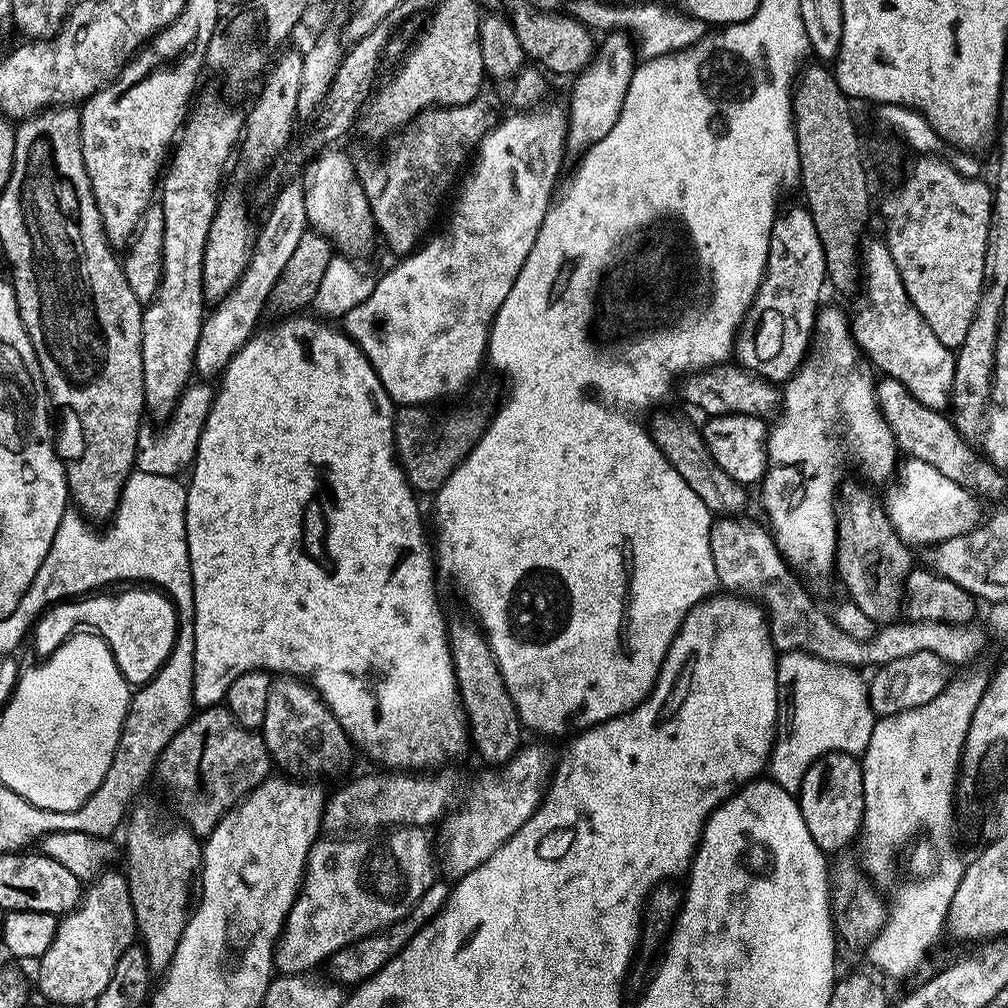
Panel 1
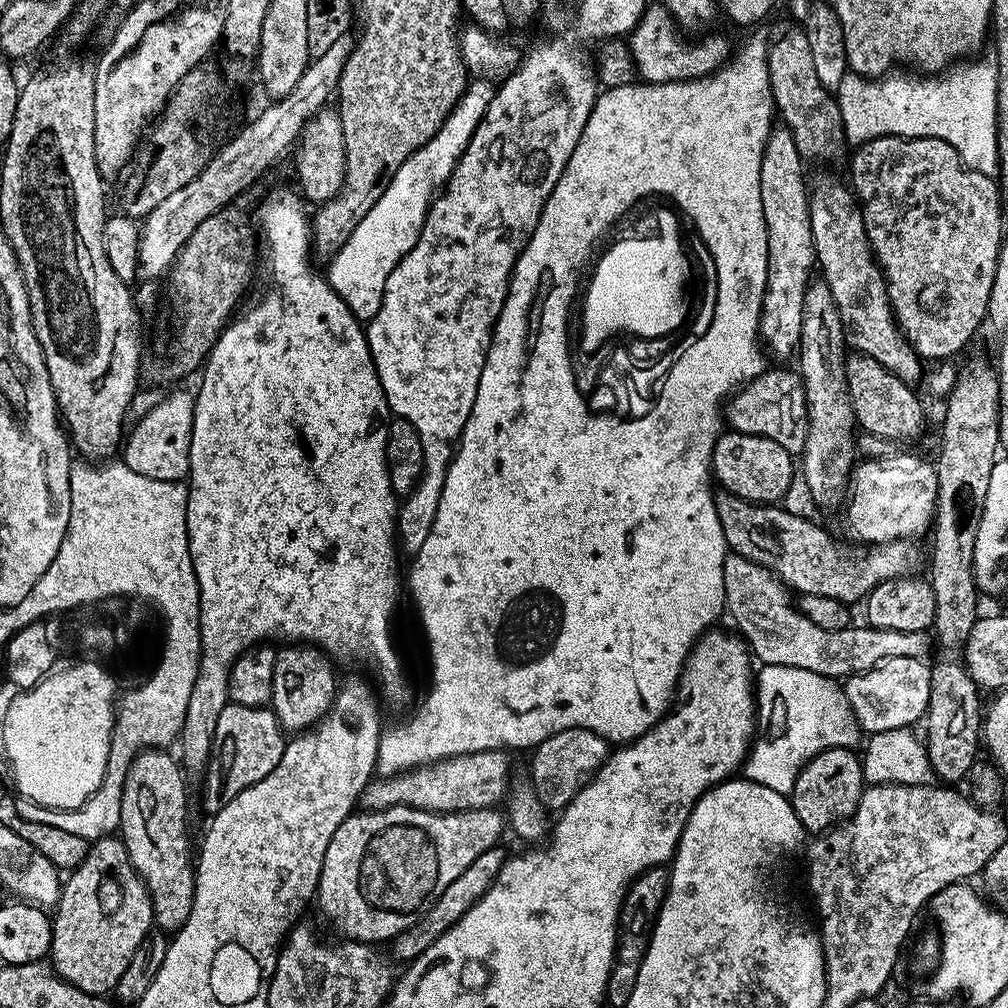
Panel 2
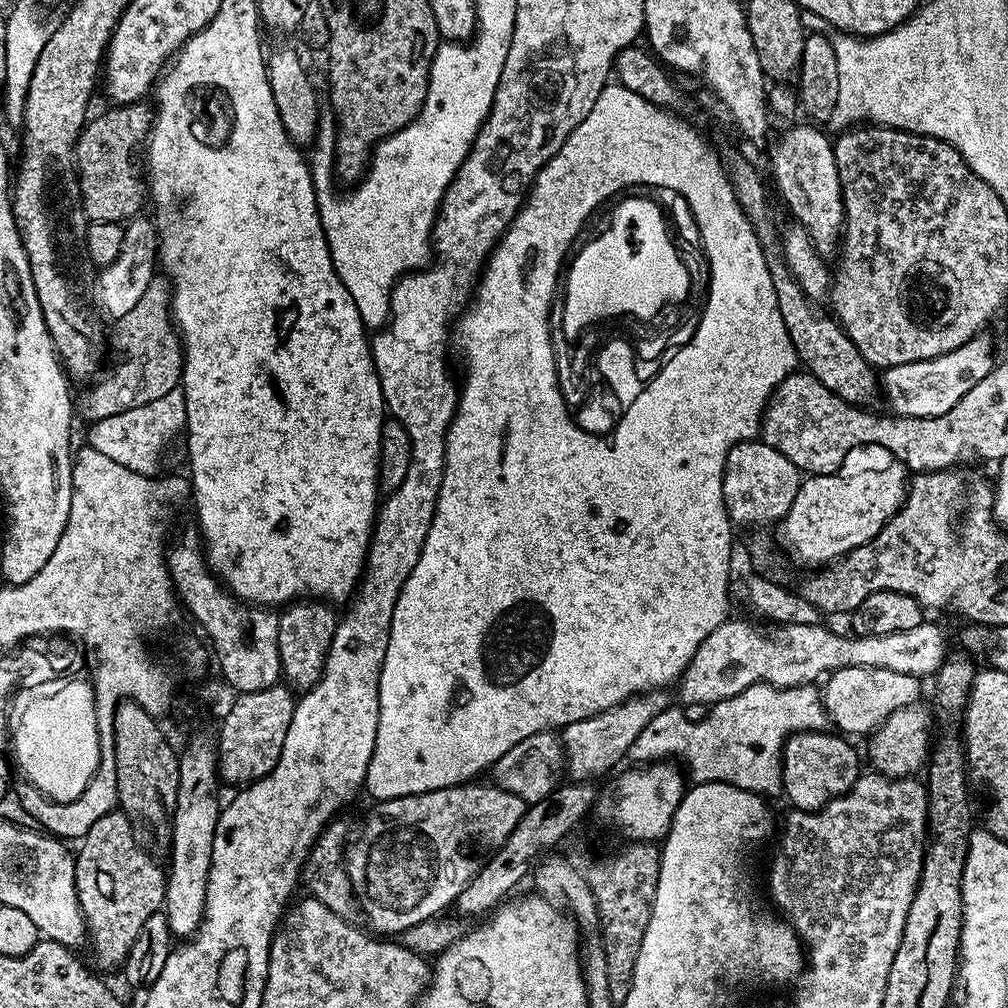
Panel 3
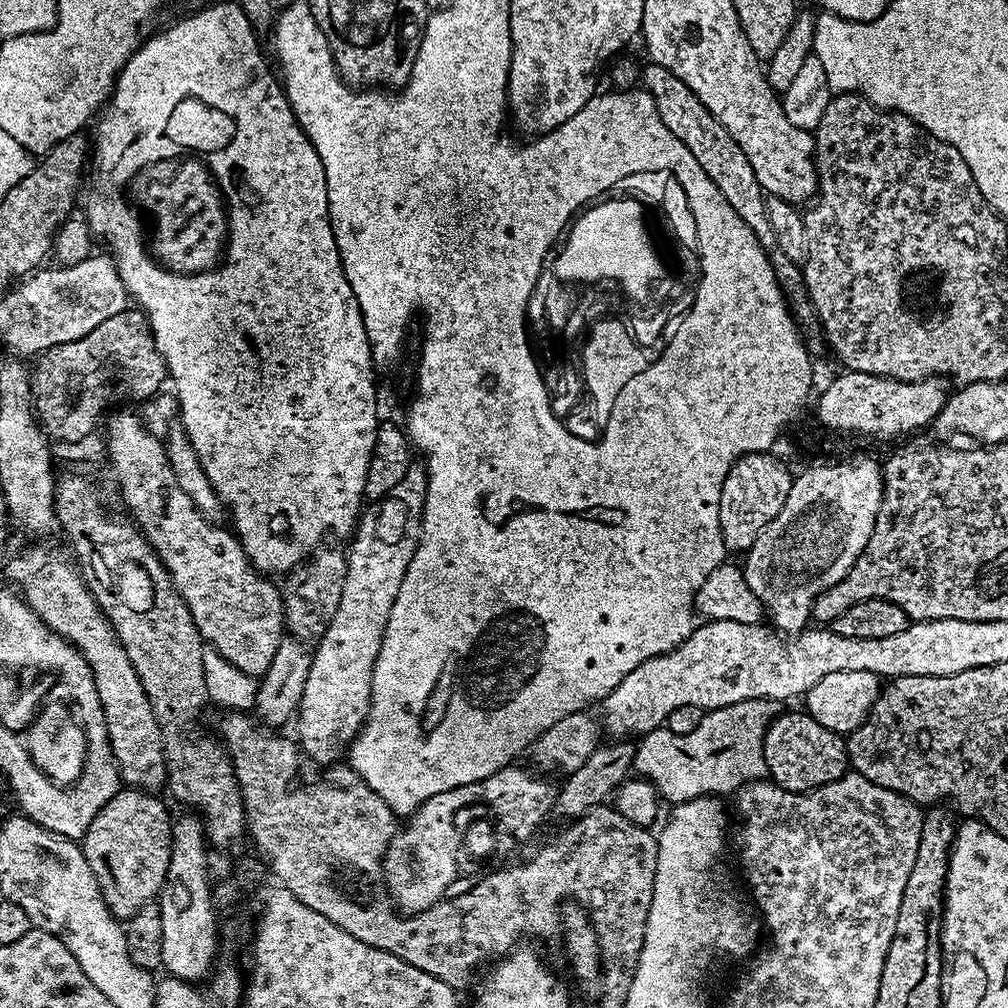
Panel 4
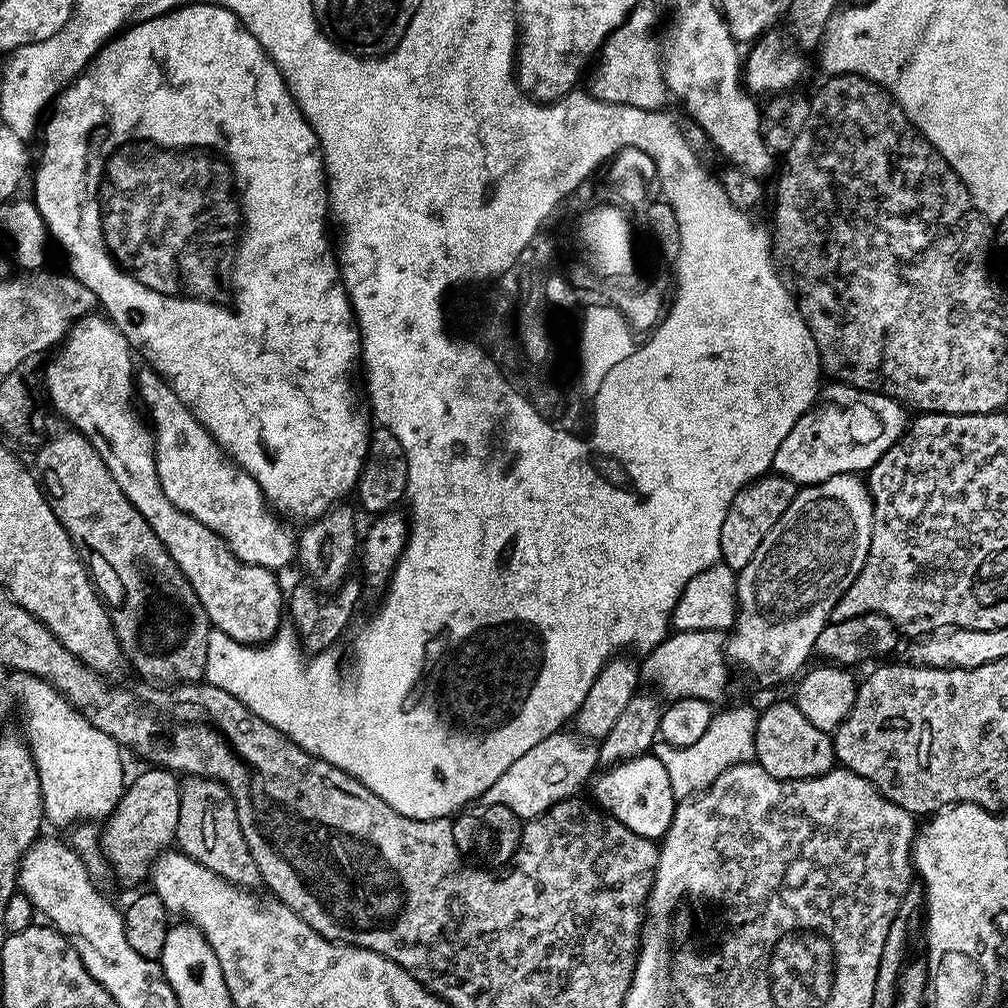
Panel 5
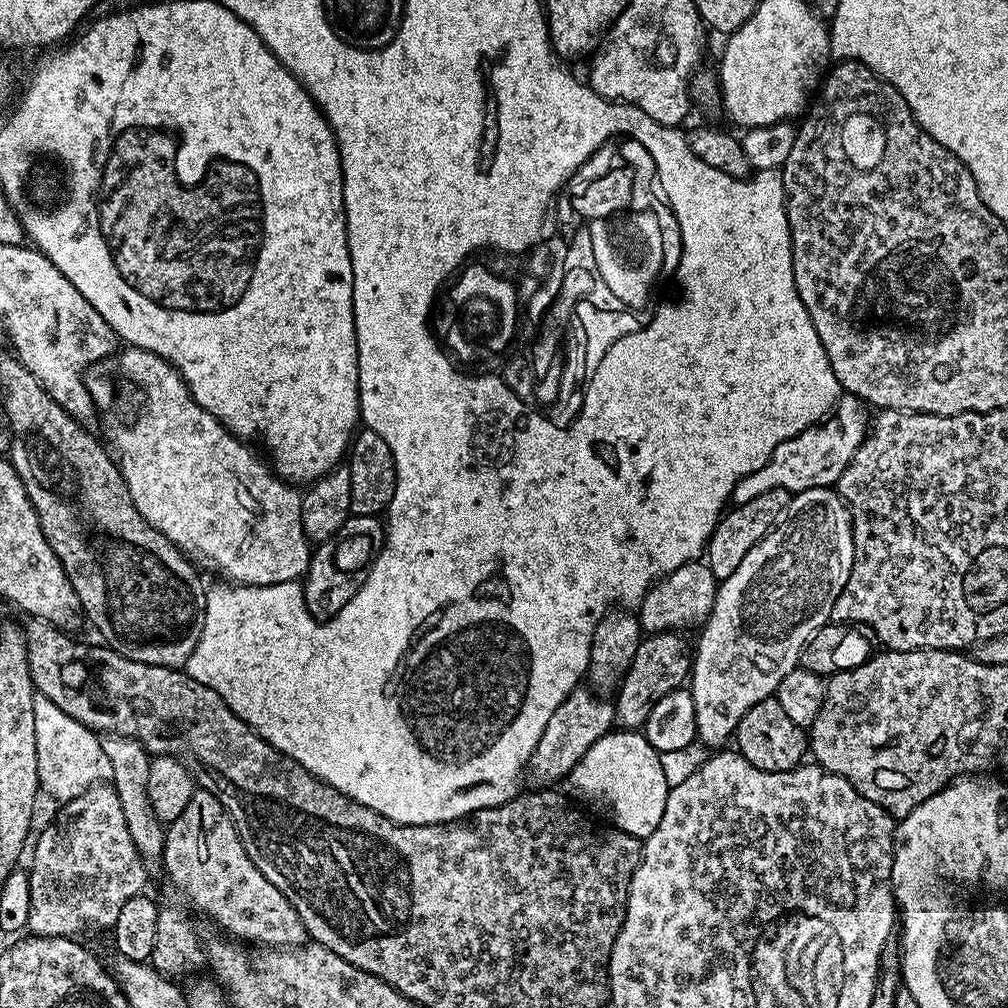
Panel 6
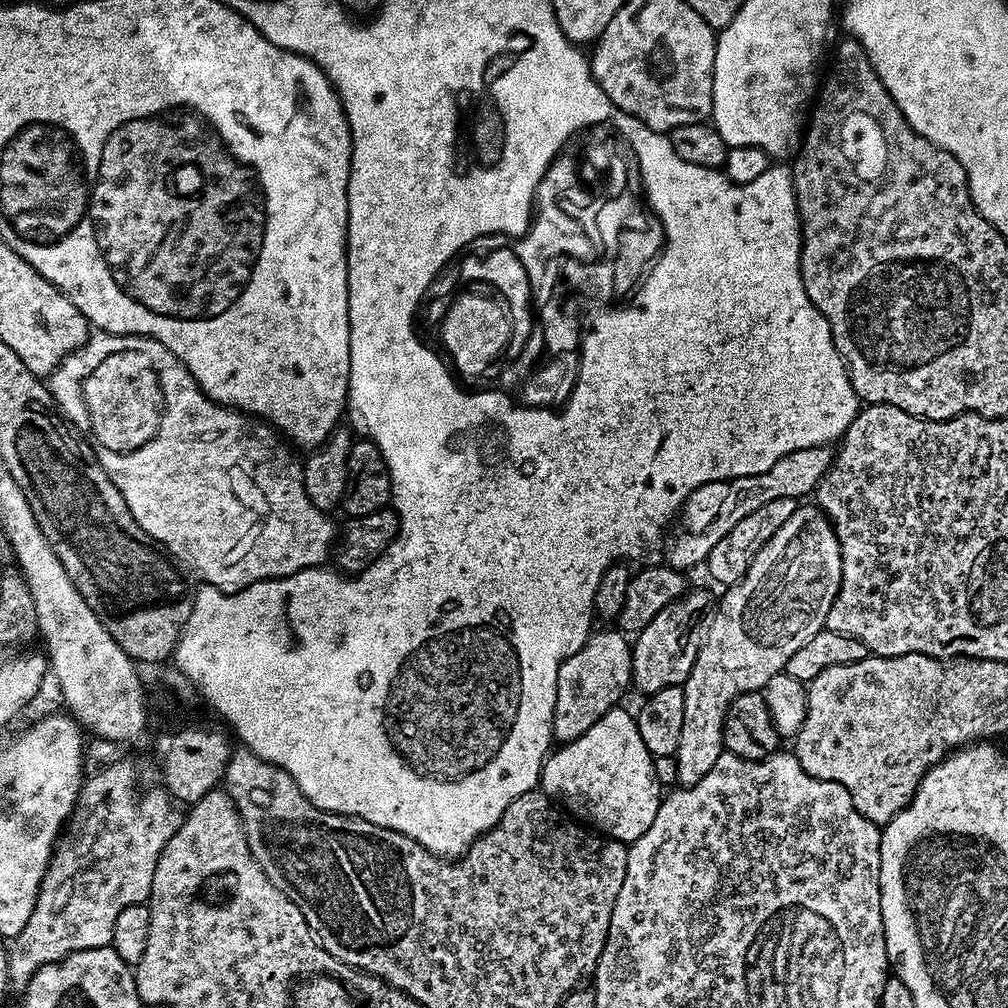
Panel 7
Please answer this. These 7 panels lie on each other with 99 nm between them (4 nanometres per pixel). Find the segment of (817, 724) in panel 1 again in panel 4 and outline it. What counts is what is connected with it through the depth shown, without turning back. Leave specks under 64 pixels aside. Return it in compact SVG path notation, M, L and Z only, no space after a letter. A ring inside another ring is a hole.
M744 699L742 702L731 703L730 706L709 709L694 731L678 735L667 726L655 728L639 737L635 756L632 759L637 777L647 778L656 787L659 799L675 806L688 800L697 800L700 796L729 792L735 794L744 787L746 782L760 782L768 776L765 760L765 732L778 714L775 701L762 699Z

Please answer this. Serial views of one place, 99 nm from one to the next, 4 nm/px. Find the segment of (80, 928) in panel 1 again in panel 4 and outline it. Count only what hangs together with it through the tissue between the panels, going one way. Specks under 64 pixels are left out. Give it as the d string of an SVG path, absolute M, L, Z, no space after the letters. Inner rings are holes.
M122 788L102 806L80 841L104 902L119 920L127 920L160 893L172 853L172 814L153 793Z

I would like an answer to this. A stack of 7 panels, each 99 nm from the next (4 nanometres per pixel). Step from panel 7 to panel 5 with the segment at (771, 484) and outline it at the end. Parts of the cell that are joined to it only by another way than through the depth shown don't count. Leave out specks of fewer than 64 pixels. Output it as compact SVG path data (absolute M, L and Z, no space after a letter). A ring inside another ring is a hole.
M843 382L828 383L821 387L812 408L806 410L806 414L802 414L798 422L794 422L794 430L790 430L786 438L782 438L782 446L778 446L772 459L771 471L777 476L785 476L797 486L826 482L826 478L835 476L867 473L868 469L876 465L878 457L904 435L910 423L910 416L904 413L905 405L895 395L887 396L884 390L856 388Z

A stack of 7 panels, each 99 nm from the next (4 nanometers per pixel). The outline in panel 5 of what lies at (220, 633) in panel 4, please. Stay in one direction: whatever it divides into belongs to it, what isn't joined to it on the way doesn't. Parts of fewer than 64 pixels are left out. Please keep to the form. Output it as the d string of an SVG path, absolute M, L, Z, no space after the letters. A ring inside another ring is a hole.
M91 314L84 317L84 319L80 319L71 327L66 339L59 345L58 353L56 357L49 359L47 361L46 367L43 369L42 373L42 384L45 388L48 387L48 396L52 399L52 404L57 408L58 411L61 412L62 415L65 416L66 419L69 420L71 427L78 431L86 437L86 439L90 442L90 446L94 446L94 450L99 454L102 458L102 462L106 466L106 470L110 470L110 478L114 478L114 482L118 484L122 494L126 496L128 501L132 504L134 510L138 512L142 516L145 522L150 526L150 530L154 532L156 537L158 538L158 542L162 542L162 546L165 550L170 554L170 558L173 562L176 563L178 570L183 574L186 582L189 586L192 587L194 594L202 610L205 615L208 616L208 623L211 625L213 629L217 632L221 632L222 634L229 636L230 638L234 638L239 642L239 644L267 644L269 640L272 639L273 636L280 630L282 626L282 621L280 621L285 617L286 614L286 596L282 591L280 593L280 588L276 585L276 576L277 573L270 568L262 568L260 566L250 566L246 562L242 562L238 559L237 556L233 555L228 548L224 546L224 541L220 539L220 537L215 536L213 532L206 526L202 526L202 522L198 522L194 518L190 518L188 514L182 512L175 508L170 501L166 498L164 491L161 490L160 483L157 480L156 474L156 454L155 454L155 441L154 437L150 431L149 425L145 423L142 419L140 421L140 416L138 413L132 409L131 400L134 400L134 372L132 376L132 356L134 357L134 349L131 344L129 344L128 339L117 330L115 324L112 323L111 320L105 318L100 314Z

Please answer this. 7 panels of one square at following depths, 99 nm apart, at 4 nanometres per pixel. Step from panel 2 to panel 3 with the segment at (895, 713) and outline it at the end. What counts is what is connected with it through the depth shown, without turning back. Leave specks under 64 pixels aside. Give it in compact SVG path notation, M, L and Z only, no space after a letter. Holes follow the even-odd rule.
M843 668L831 673L823 684L822 699L827 719L836 723L841 733L853 732L856 736L875 732L886 718L890 718L890 714L921 699L921 681L910 674L898 674L898 670Z

